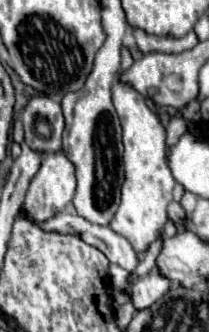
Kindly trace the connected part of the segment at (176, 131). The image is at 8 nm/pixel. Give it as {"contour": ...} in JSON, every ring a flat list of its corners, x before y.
{"contour":[[178,110,178,112,170,118,170,122,168,122,168,126,166,126,166,134,168,134,166,144,168,144,168,146,176,144,178,138,180,138,184,132,186,132,186,118,182,116,182,110]]}

